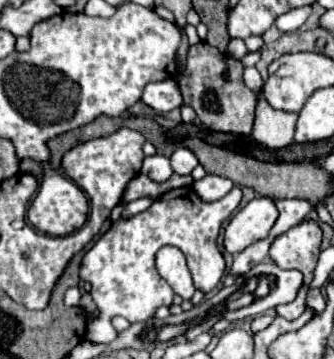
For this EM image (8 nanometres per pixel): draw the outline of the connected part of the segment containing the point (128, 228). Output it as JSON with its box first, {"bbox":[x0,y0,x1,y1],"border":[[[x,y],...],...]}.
{"bbox":[81,187,241,339],"border":[[[191,187],[173,189],[161,195],[153,205],[123,221],[119,219],[83,257],[81,279],[91,283],[91,297],[101,311],[101,319],[93,325],[91,339],[107,339],[107,321],[121,315],[129,323],[147,321],[163,305],[173,303],[173,289],[155,269],[155,255],[161,247],[173,245],[187,257],[187,267],[193,275],[195,289],[209,293],[225,275],[225,259],[217,247],[219,229],[241,201],[241,191],[235,187],[229,195],[215,203],[205,203]]]}

